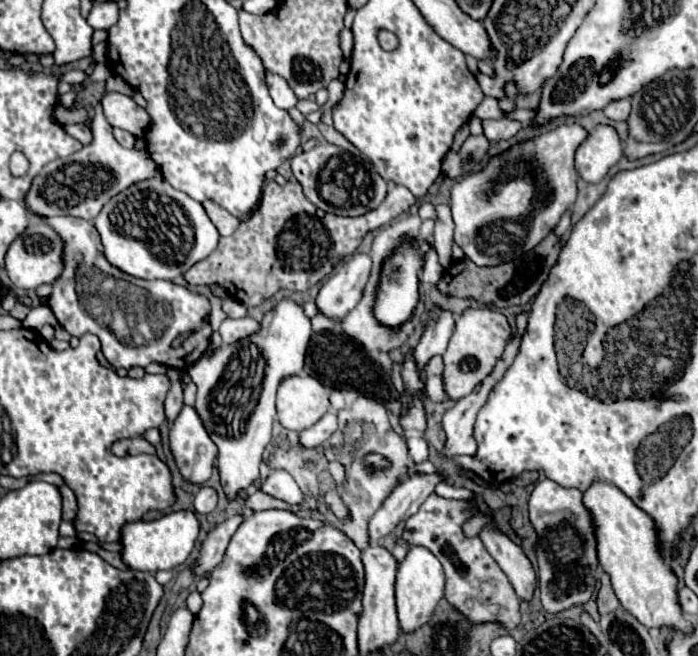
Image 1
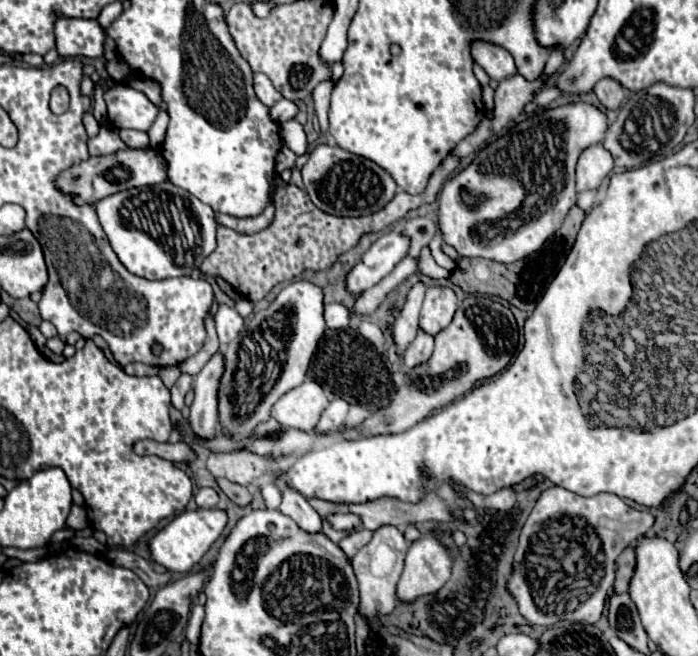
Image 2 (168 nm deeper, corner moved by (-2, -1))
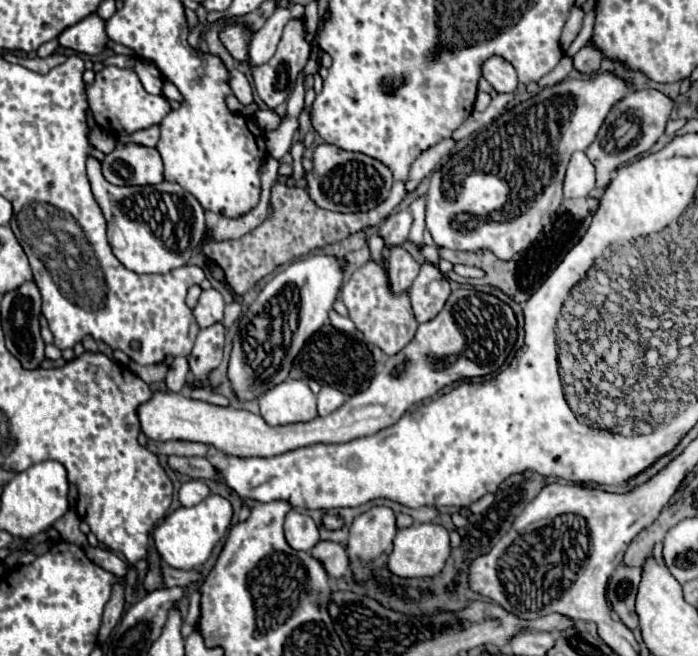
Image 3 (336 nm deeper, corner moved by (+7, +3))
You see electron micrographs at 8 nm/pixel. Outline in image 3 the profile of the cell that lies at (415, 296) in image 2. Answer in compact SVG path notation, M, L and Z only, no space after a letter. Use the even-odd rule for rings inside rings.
M392 247L390 255L388 255L388 263L390 263L390 285L394 293L402 293L408 291L412 281L416 279L420 265L416 263L416 259L410 255L408 249L404 247Z

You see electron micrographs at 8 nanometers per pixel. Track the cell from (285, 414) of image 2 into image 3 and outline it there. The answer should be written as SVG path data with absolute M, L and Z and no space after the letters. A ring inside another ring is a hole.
M286 379L260 395L260 415L272 427L314 419L316 395L304 381Z

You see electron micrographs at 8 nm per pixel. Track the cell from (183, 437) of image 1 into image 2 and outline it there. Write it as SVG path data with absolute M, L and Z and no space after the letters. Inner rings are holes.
M217 353L211 361L193 377L195 399L189 407L187 429L199 439L215 439L217 435L217 385L223 373L223 355Z

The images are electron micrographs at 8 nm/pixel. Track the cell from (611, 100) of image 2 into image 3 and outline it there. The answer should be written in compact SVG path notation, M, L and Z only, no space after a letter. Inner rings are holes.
M588 41L576 55L574 55L574 67L582 73L596 73L600 69L600 59L602 59L602 53L598 51L598 47L594 47L592 41Z

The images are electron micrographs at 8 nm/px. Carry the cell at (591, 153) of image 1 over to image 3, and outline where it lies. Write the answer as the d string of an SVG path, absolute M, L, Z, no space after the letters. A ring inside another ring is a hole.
M576 151L568 163L564 179L564 199L586 197L594 189L594 165L582 151Z

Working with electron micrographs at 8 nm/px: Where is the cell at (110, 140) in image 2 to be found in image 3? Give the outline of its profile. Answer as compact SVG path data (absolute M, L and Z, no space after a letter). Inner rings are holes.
M94 157L88 159L88 179L92 185L92 193L98 199L100 207L104 211L106 223L108 223L108 243L124 267L128 267L130 271L136 271L136 273L168 273L190 261L190 257L194 255L194 249L198 247L198 243L206 231L204 211L202 211L202 205L196 201L196 197L186 193L178 183L170 183L170 181L162 181L158 185L146 185L146 187L110 185L102 177L100 163Z

